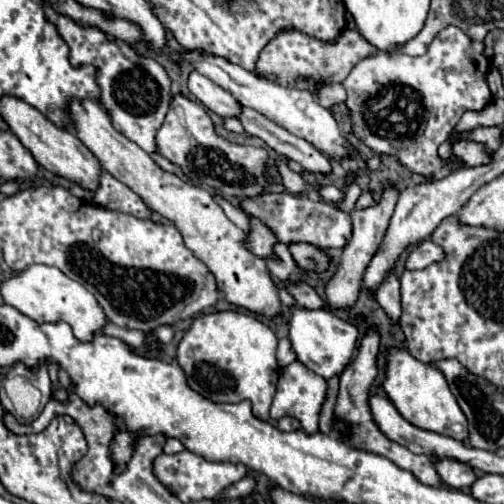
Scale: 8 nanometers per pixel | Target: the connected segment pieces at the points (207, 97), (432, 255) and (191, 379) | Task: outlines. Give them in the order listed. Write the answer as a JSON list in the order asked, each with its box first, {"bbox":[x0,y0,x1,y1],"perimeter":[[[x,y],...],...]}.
[{"bbox":[188,72,242,118],"perimeter":[[[192,72],[190,74],[190,80],[188,80],[188,88],[190,92],[214,114],[226,118],[238,118],[240,112],[242,112],[242,104],[236,102],[236,98],[222,90],[218,84],[214,84],[212,80],[208,80],[206,76],[198,74],[198,72]]]},{"bbox":[406,240,444,270],"perimeter":[[[426,240],[426,242],[420,242],[410,254],[408,254],[408,260],[406,260],[406,270],[422,270],[438,260],[444,258],[444,250],[440,246],[436,246],[434,242]]]},{"bbox":[176,310,280,420],"perimeter":[[[224,310],[224,312],[214,312],[194,318],[178,344],[176,358],[186,374],[188,386],[194,392],[198,392],[202,398],[208,398],[214,404],[224,404],[224,402],[232,404],[240,400],[250,400],[252,414],[260,420],[268,420],[268,410],[276,392],[276,382],[280,372],[276,362],[276,344],[278,344],[276,334],[252,314],[242,310]]]}]

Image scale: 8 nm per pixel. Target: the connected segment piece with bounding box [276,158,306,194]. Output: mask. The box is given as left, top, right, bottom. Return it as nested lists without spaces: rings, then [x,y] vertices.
[[[276,160],[276,170],[278,170],[278,174],[282,176],[282,180],[286,182],[284,184],[284,188],[288,190],[288,192],[292,192],[292,194],[304,194],[306,192],[306,184],[304,184],[304,178],[300,176],[300,174],[296,174],[296,172],[292,172],[290,168],[288,168],[288,164],[286,164],[286,160]]]

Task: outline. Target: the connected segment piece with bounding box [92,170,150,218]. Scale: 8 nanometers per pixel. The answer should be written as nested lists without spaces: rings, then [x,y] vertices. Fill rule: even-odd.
[[[108,170],[100,172],[100,186],[98,186],[92,202],[102,208],[122,210],[122,212],[128,212],[128,214],[134,214],[140,218],[150,218],[150,210],[142,202],[142,198],[138,194],[134,194],[118,178],[114,178]]]

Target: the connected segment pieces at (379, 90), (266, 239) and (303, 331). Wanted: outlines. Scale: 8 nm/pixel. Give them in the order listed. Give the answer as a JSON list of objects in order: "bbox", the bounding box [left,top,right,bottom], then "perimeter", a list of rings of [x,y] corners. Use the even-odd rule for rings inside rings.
[{"bbox":[342,26,500,180],"perimeter":[[[456,26],[444,28],[432,40],[424,56],[414,58],[400,50],[392,52],[392,56],[368,56],[360,60],[342,82],[348,92],[346,106],[352,112],[354,136],[380,156],[394,154],[398,162],[414,174],[422,174],[428,180],[446,178],[464,166],[454,154],[448,160],[438,156],[438,146],[446,140],[468,138],[480,142],[490,154],[500,148],[500,126],[474,128],[452,136],[464,112],[480,112],[492,102],[492,92],[486,82],[488,70],[490,64],[484,42],[472,40]]]},{"bbox":[244,214,278,262],"perimeter":[[[246,214],[246,216],[250,220],[250,230],[248,230],[246,238],[244,238],[244,246],[252,254],[256,254],[256,256],[260,256],[264,260],[276,260],[278,262],[278,256],[274,254],[274,246],[278,244],[276,234],[260,218],[256,218],[252,214]]]},{"bbox":[288,306,360,380],"perimeter":[[[290,306],[288,308],[288,340],[292,344],[292,350],[296,354],[296,360],[302,362],[308,370],[316,372],[318,376],[324,376],[326,380],[342,374],[344,366],[350,362],[356,342],[360,340],[360,332],[354,324],[344,322],[340,318],[336,318],[334,314],[326,312],[326,310],[308,310],[308,308],[300,308],[300,306]]]}]

